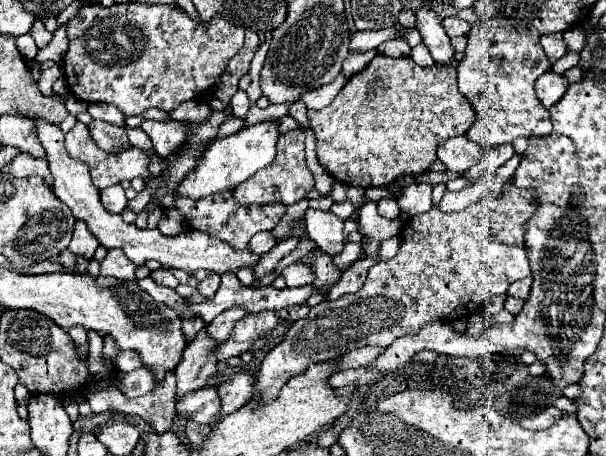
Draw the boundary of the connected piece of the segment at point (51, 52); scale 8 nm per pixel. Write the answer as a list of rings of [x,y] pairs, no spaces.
[[[63,25],[61,29],[55,31],[53,41],[51,41],[47,47],[39,49],[37,55],[35,55],[35,59],[29,61],[27,65],[29,65],[29,67],[33,67],[33,65],[41,65],[41,63],[47,61],[47,59],[59,61],[59,55],[65,55],[65,53],[67,53],[67,43],[69,43],[69,41],[67,41],[67,35],[65,35],[65,25]]]

